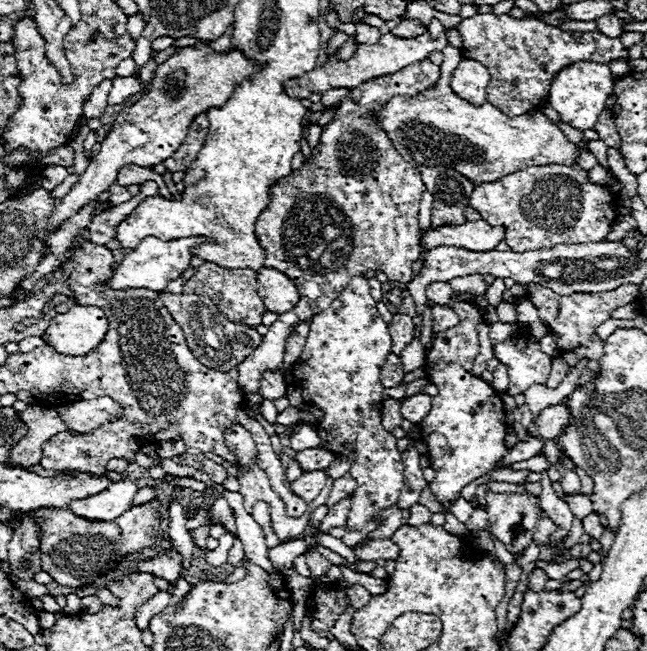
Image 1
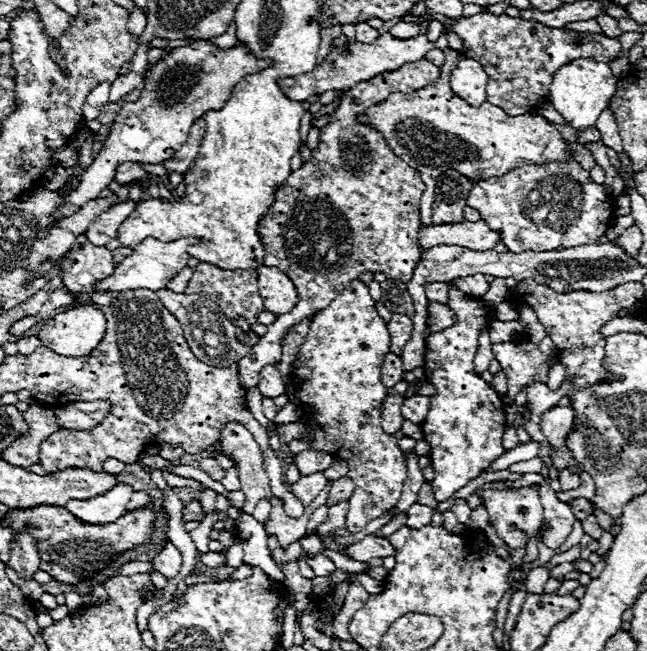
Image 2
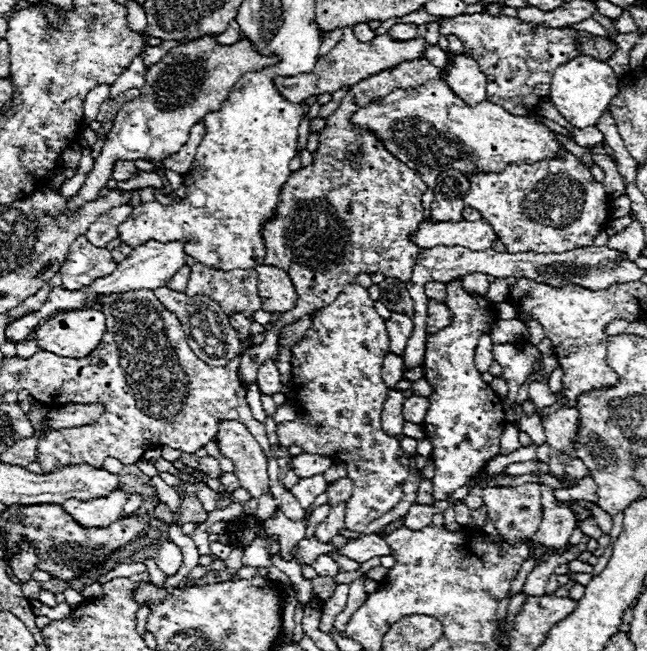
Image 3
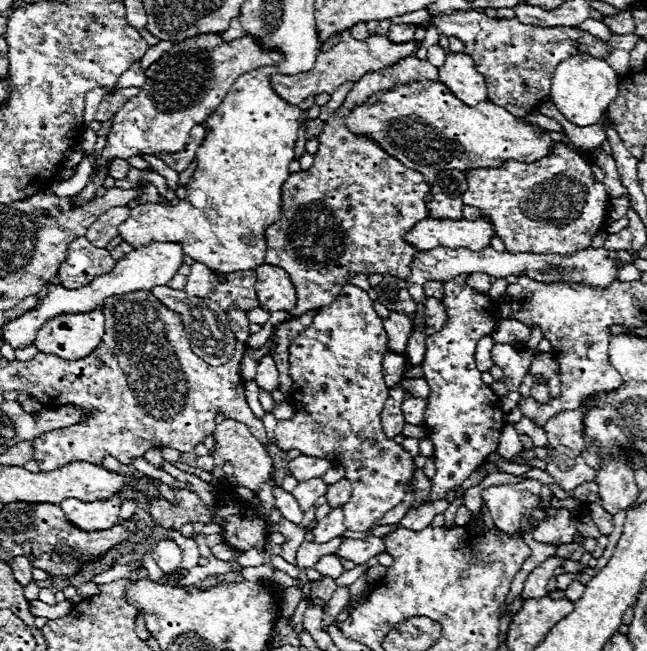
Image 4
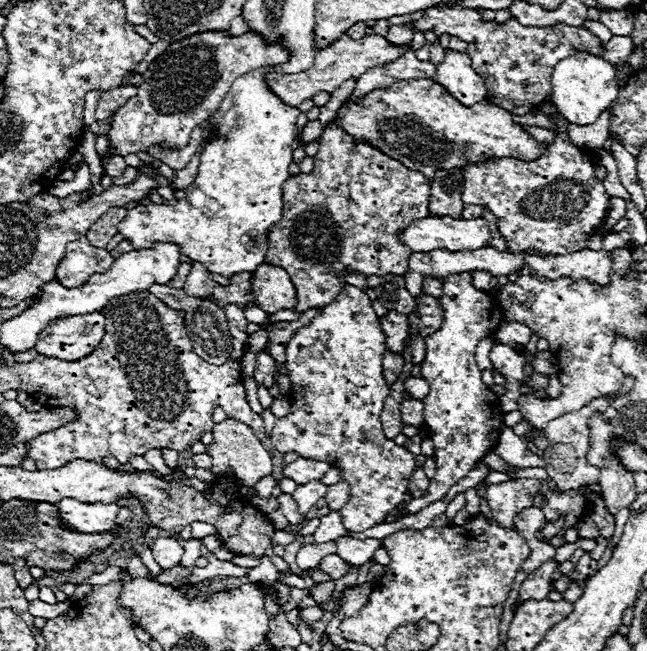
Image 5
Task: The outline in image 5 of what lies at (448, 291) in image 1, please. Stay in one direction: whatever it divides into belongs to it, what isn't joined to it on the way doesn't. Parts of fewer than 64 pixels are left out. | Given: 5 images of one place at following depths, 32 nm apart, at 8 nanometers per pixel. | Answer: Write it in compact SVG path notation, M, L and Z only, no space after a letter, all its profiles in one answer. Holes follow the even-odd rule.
M426 276L424 282L422 282L422 290L434 298L440 298L442 296L442 282L432 278L432 276Z

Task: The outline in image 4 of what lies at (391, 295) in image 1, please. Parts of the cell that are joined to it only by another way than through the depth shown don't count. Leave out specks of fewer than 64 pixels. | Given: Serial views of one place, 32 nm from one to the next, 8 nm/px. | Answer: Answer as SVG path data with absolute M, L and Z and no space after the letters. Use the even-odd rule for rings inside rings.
M384 276L382 282L376 286L378 302L384 304L388 310L404 312L406 316L412 316L416 310L414 298L406 290L406 282L396 276Z

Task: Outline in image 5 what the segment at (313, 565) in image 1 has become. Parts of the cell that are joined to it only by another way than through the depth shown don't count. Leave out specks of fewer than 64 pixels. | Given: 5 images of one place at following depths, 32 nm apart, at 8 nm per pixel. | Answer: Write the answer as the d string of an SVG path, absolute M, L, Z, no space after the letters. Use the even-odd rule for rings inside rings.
M328 554L328 556L324 556L322 562L320 562L320 570L322 570L322 572L328 572L334 580L338 580L338 578L346 576L346 574L352 570L352 566L348 566L340 556Z

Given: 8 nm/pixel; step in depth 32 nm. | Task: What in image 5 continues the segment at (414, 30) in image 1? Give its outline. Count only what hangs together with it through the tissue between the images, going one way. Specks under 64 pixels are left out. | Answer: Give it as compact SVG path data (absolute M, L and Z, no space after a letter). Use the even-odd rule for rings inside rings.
M408 24L390 26L390 30L388 30L388 34L386 34L386 40L388 40L392 46L408 44L408 42L412 40L412 28L408 28Z

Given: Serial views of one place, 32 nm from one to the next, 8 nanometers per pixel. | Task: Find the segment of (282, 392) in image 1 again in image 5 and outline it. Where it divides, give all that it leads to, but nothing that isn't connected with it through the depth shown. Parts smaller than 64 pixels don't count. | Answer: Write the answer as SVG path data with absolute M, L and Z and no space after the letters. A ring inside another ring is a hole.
M260 352L256 356L256 370L254 370L254 380L258 384L264 384L266 388L272 386L272 374L274 374L274 360L268 352Z

